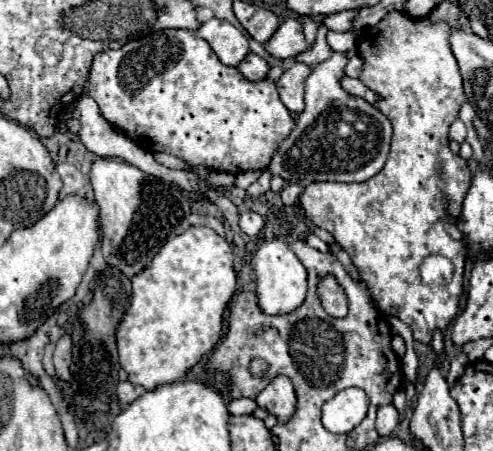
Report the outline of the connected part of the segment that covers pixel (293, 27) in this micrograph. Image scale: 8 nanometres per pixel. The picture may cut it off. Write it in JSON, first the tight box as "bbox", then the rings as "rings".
{"bbox":[264,19,308,59],"rings":[[[286,19],[278,31],[270,37],[268,43],[264,43],[264,49],[276,57],[276,59],[290,59],[290,57],[298,57],[300,53],[304,53],[308,49],[306,41],[304,41],[304,33],[302,33],[302,25],[296,19]]]}

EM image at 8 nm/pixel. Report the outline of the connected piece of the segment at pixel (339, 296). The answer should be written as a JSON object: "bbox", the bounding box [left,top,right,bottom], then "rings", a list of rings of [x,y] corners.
{"bbox":[318,277,348,317],"rings":[[[324,277],[324,281],[320,281],[318,293],[328,315],[344,317],[344,313],[348,313],[348,299],[344,297],[344,289],[340,289],[340,283],[334,277]]]}

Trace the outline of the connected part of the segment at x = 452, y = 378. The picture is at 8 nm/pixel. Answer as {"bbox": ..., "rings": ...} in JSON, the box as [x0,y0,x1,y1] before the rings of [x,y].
{"bbox":[446,353,468,385],"rings":[[[460,353],[460,355],[450,363],[450,369],[448,369],[448,375],[446,375],[446,381],[448,381],[450,385],[454,385],[454,383],[456,383],[456,379],[464,373],[466,363],[468,363],[468,357],[466,357],[464,353]]]}

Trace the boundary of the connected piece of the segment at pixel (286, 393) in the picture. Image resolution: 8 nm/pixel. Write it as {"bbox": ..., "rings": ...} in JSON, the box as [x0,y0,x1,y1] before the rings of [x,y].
{"bbox":[254,377,296,423],"rings":[[[288,377],[272,379],[268,383],[268,387],[258,393],[258,397],[254,401],[258,407],[262,407],[270,415],[274,415],[280,423],[288,421],[296,409],[296,395],[294,395],[294,387]]]}

